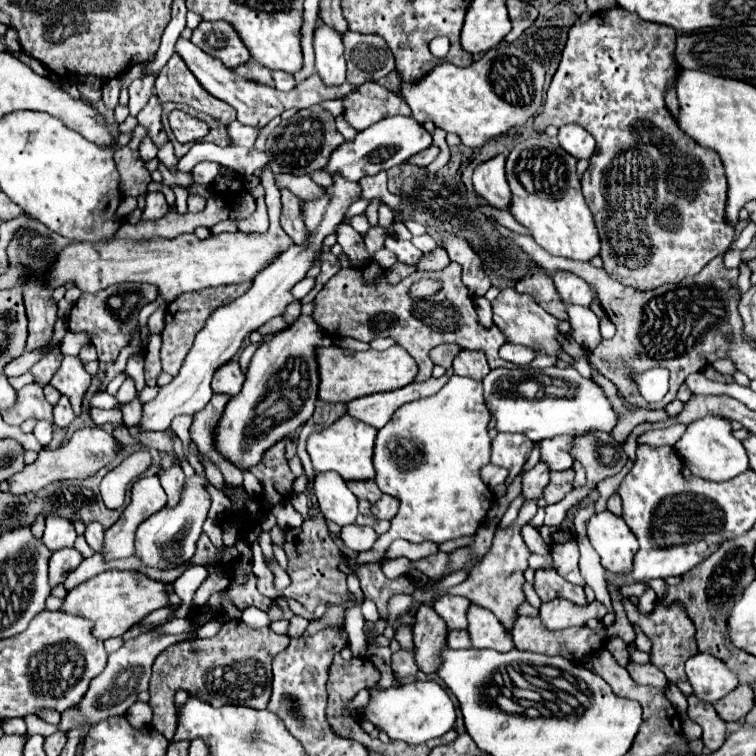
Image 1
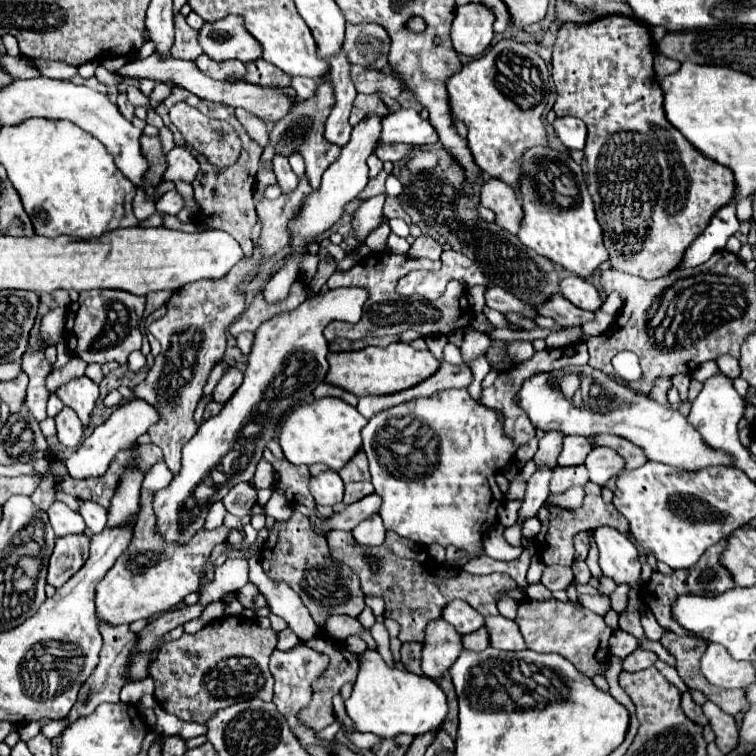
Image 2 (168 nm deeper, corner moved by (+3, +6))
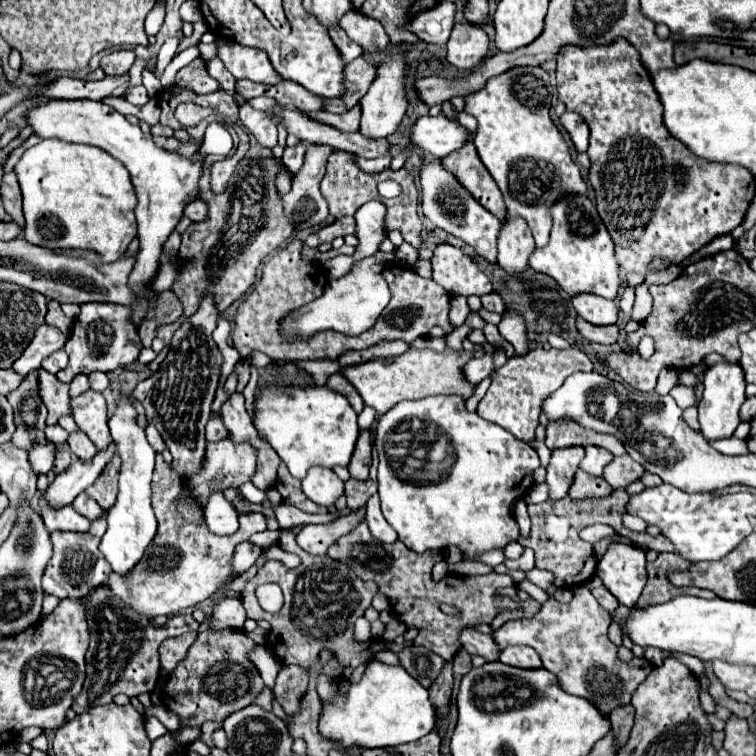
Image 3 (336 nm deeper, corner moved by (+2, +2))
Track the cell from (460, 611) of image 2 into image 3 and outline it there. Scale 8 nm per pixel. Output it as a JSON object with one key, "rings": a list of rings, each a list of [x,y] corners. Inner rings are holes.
{"rings":[[[466,626],[460,630],[458,634],[458,640],[462,644],[462,648],[468,652],[468,654],[480,654],[484,656],[486,660],[498,660],[498,648],[494,646],[494,640],[490,634],[482,634],[478,632],[476,628],[472,626]]]}

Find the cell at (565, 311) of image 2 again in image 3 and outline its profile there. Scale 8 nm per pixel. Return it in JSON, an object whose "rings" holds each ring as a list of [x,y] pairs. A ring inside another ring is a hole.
{"rings":[[[580,316],[576,318],[576,328],[578,332],[590,340],[590,342],[598,342],[598,344],[614,344],[618,340],[618,326],[610,324],[610,326],[592,326],[588,322],[584,322]]]}

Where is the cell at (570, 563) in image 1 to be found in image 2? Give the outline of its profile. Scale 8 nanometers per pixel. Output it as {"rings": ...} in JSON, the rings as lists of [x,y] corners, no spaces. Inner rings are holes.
{"rings":[[[589,482],[585,488],[585,500],[583,500],[583,506],[581,508],[575,508],[575,510],[567,510],[567,508],[561,508],[557,504],[545,504],[539,512],[537,512],[537,518],[541,520],[543,528],[541,528],[541,546],[537,546],[539,550],[539,558],[543,564],[551,566],[551,564],[561,564],[561,566],[571,566],[573,560],[575,560],[575,548],[573,548],[573,536],[583,530],[583,528],[598,528],[601,526],[611,526],[616,528],[623,534],[629,532],[629,523],[626,518],[621,515],[615,507],[611,506],[612,503],[605,503],[601,500],[601,486]]]}

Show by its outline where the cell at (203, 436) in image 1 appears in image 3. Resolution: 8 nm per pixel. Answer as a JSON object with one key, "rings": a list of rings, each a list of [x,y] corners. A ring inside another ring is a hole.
{"rings":[[[212,414],[212,418],[206,424],[206,440],[218,440],[218,438],[224,438],[224,434],[228,434],[228,430],[222,424],[222,418]]]}

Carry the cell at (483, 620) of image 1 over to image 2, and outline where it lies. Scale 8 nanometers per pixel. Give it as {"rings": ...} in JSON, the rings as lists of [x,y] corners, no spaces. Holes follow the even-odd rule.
{"rings":[[[491,616],[491,618],[485,618],[485,626],[489,630],[493,648],[497,650],[525,650],[527,648],[513,620],[507,620],[503,616]]]}

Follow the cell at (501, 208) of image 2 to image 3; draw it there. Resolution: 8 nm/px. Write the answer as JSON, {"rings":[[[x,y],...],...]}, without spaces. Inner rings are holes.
{"rings":[[[506,216],[498,232],[498,264],[518,274],[528,266],[530,250],[534,250],[534,238],[526,220],[520,216]]]}

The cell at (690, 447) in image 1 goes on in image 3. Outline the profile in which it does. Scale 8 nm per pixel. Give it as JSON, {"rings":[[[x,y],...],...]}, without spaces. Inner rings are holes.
{"rings":[[[714,364],[708,368],[704,376],[704,394],[702,400],[698,402],[698,420],[700,420],[700,434],[706,440],[724,440],[734,434],[734,430],[740,424],[740,406],[744,404],[744,374],[738,364]]]}

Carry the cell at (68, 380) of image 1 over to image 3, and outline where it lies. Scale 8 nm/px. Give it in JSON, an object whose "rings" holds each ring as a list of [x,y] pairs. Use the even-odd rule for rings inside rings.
{"rings":[[[86,390],[84,394],[70,400],[70,414],[78,428],[86,432],[86,436],[96,444],[98,450],[104,450],[110,442],[108,416],[106,416],[106,400],[100,392]]]}

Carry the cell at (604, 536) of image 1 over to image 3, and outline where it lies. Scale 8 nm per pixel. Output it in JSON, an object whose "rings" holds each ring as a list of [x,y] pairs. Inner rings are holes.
{"rings":[[[612,542],[600,558],[596,574],[604,586],[618,598],[620,604],[636,606],[642,588],[646,586],[646,558],[644,550]]]}

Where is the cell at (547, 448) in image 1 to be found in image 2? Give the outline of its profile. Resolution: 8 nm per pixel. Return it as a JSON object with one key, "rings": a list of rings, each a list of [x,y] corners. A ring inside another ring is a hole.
{"rings":[[[565,436],[563,452],[559,454],[557,464],[559,466],[579,466],[585,462],[589,450],[593,450],[593,444],[585,436]]]}

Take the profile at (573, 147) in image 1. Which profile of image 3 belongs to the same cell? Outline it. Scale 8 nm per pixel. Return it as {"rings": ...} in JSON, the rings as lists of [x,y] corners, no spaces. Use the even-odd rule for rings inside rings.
{"rings":[[[564,112],[564,114],[560,116],[560,122],[562,122],[562,126],[566,128],[566,132],[570,134],[570,138],[572,138],[576,150],[578,150],[580,154],[586,152],[586,148],[588,148],[588,126],[586,126],[586,122],[582,120],[582,116],[578,116],[578,114],[574,114],[574,112]]]}

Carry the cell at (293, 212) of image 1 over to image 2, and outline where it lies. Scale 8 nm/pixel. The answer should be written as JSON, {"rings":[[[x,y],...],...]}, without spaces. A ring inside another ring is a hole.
{"rings":[[[275,156],[273,158],[273,168],[275,168],[275,176],[277,176],[277,184],[283,188],[283,194],[293,192],[299,184],[299,178],[295,176],[295,172],[289,166],[287,156]]]}

